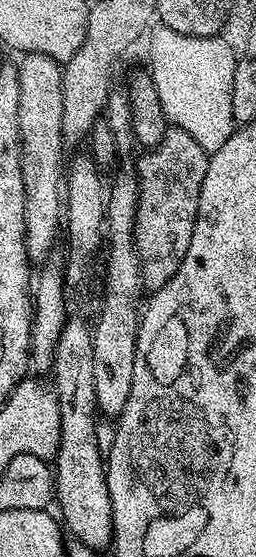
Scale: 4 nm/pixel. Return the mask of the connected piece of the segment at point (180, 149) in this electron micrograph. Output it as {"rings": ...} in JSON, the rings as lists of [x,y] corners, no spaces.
{"rings":[[[171,125],[163,140],[142,154],[135,163],[135,176],[139,178],[135,248],[146,290],[154,293],[171,280],[181,261],[185,261],[185,253],[189,253],[209,152],[201,149],[201,145],[197,145],[197,141],[193,141],[185,129]]]}

